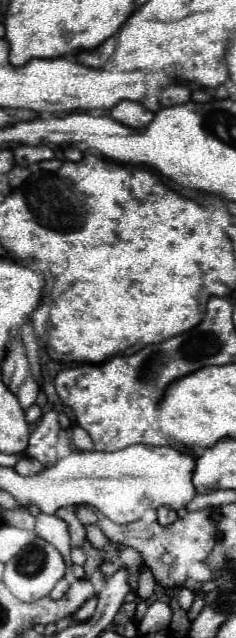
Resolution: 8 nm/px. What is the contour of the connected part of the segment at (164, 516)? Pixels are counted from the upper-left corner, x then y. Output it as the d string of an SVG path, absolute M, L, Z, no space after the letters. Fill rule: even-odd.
M159 507L159 509L157 509L157 521L159 521L161 527L167 527L167 525L171 525L173 521L177 521L177 513L171 511L171 509L167 509L167 507Z

